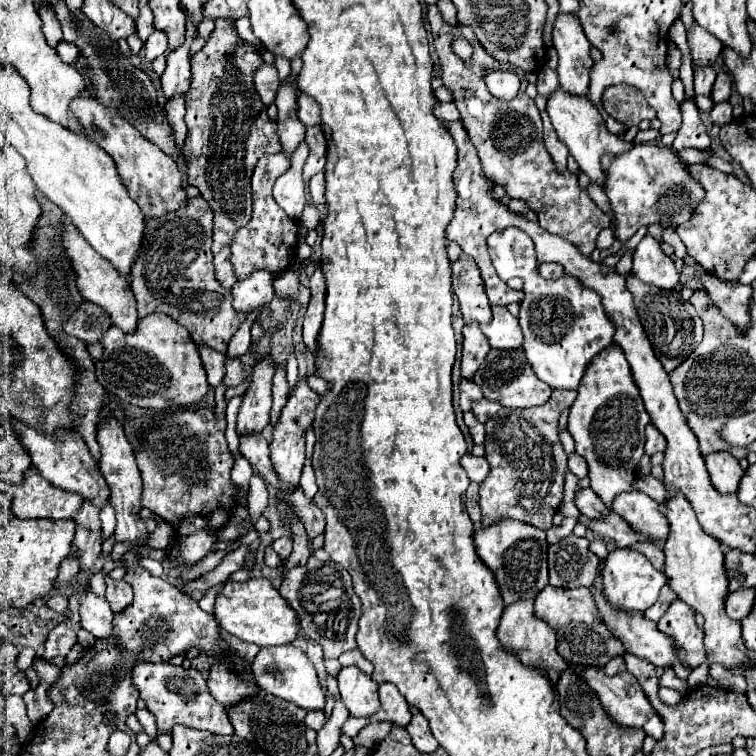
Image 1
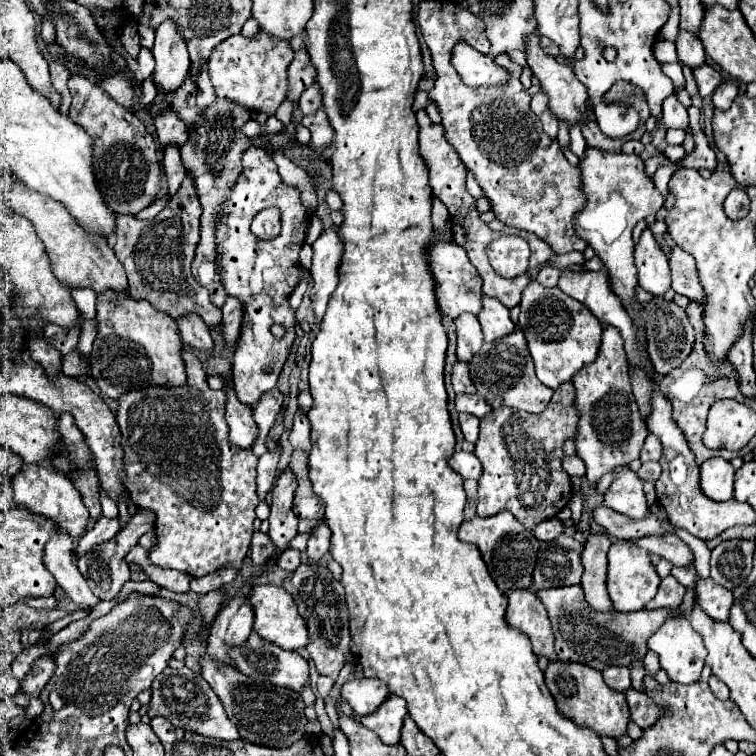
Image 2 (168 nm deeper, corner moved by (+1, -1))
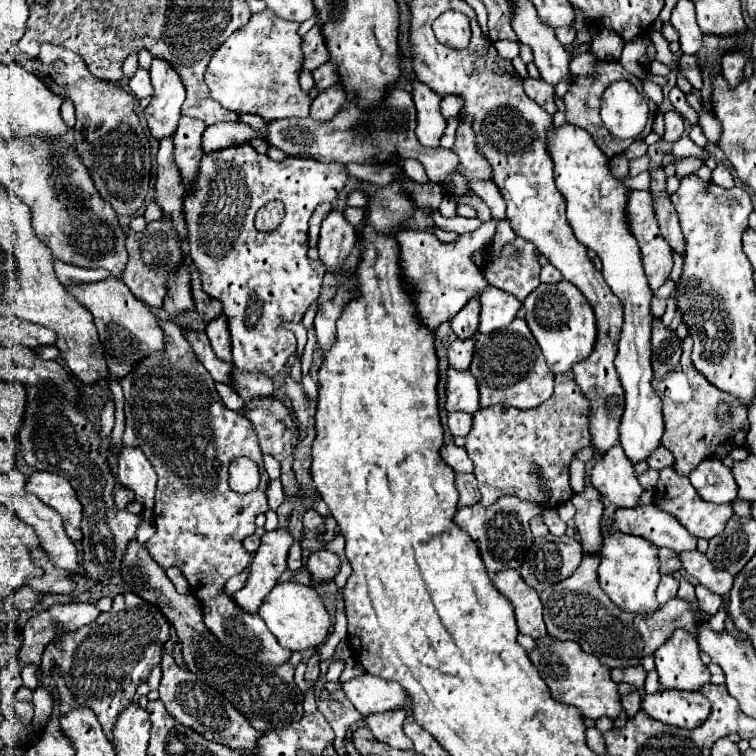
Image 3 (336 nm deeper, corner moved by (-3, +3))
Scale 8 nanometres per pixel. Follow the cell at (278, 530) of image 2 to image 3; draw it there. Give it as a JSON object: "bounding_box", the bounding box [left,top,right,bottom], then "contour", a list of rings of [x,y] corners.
{"bounding_box":[233,527,293,613],"contour":[[[277,527],[261,537],[261,547],[253,555],[249,579],[243,589],[233,595],[233,601],[247,613],[257,613],[267,593],[287,569],[287,553],[293,545],[289,527]]]}

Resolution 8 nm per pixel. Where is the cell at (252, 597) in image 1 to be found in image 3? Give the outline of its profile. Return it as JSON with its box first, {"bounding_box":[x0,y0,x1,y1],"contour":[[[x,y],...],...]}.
{"bounding_box":[259,581,331,651],"contour":[[[293,581],[277,583],[273,591],[265,597],[263,605],[259,607],[259,615],[267,623],[269,631],[277,637],[277,641],[291,651],[305,651],[319,647],[325,643],[329,635],[329,625],[331,625],[329,613],[323,605],[323,599],[309,585],[299,585]]]}

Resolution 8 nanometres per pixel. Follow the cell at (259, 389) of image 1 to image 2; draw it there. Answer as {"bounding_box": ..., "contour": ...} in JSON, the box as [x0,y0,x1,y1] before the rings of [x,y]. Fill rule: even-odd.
{"bounding_box":[215,149,309,407],"contour":[[[247,149],[247,153],[241,157],[241,165],[243,169],[239,173],[239,181],[235,181],[235,189],[231,189],[231,197],[227,197],[227,205],[223,205],[223,213],[219,213],[219,223],[215,225],[215,261],[227,295],[241,299],[245,309],[241,337],[237,341],[231,371],[237,397],[251,407],[261,399],[263,393],[275,387],[283,363],[287,361],[289,349],[295,341],[297,311],[289,305],[289,297],[303,279],[299,251],[305,241],[309,213],[301,203],[301,191],[281,181],[277,165],[269,157],[267,149]],[[267,207],[281,209],[283,229],[277,239],[259,241],[249,231],[249,225],[253,217]],[[273,323],[285,325],[287,333],[283,339],[275,339],[271,335]]]}

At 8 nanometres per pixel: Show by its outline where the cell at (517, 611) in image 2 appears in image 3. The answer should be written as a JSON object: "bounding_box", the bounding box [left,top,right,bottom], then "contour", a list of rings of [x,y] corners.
{"bounding_box":[493,569,547,639],"contour":[[[505,569],[497,573],[493,585],[513,603],[519,633],[531,635],[533,639],[541,639],[547,635],[545,621],[543,621],[543,605],[539,601],[539,593],[531,589],[519,573],[513,569]]]}

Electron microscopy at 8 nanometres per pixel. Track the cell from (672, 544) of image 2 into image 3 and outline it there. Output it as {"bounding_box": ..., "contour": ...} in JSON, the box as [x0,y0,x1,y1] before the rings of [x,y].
{"bounding_box":[679,549,733,595],"contour":[[[693,549],[693,551],[683,551],[679,553],[679,559],[683,563],[683,569],[693,575],[703,587],[707,587],[709,591],[717,593],[717,595],[727,595],[731,591],[733,585],[733,577],[727,571],[719,571],[711,565],[711,561],[707,559],[705,553]]]}

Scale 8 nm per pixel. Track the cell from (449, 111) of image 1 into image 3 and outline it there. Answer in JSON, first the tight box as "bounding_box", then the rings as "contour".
{"bounding_box":[441,97,463,119],"contour":[[[445,97],[441,101],[441,115],[445,119],[451,119],[451,117],[457,117],[457,109],[463,105],[463,101],[459,101],[459,97]]]}

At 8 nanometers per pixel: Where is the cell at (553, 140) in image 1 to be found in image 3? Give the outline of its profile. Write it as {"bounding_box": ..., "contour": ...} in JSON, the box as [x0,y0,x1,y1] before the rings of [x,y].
{"bounding_box":[523,79,557,115],"contour":[[[525,79],[523,83],[525,87],[525,93],[537,101],[549,115],[555,115],[557,113],[557,105],[555,105],[555,87],[553,85],[547,85],[543,79]]]}

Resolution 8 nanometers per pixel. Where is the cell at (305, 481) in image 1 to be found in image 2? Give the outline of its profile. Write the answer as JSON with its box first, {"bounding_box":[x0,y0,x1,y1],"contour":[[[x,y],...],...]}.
{"bounding_box":[291,409,311,453],"contour":[[[301,409],[295,413],[295,423],[293,423],[293,431],[291,431],[291,445],[295,449],[303,449],[305,453],[311,451],[309,421],[307,421],[307,413]]]}

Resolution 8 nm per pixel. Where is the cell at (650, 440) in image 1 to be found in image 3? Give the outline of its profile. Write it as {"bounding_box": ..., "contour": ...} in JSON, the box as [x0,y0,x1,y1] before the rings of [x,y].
{"bounding_box":[647,445,673,469],"contour":[[[659,445],[659,447],[647,457],[647,463],[649,463],[649,467],[653,467],[653,469],[663,469],[663,467],[667,467],[667,465],[673,463],[673,455],[671,455],[663,445]]]}

